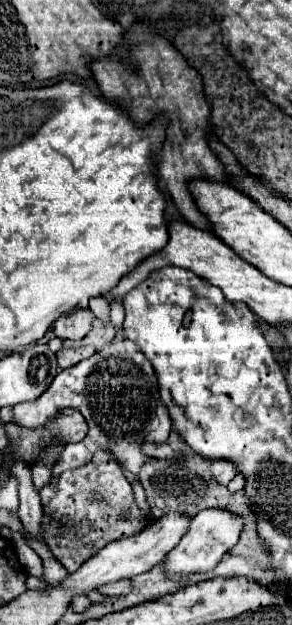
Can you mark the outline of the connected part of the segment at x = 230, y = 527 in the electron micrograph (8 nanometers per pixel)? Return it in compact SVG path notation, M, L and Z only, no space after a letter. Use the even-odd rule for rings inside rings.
M209 508L209 510L201 510L197 516L193 516L189 520L189 530L183 534L183 538L179 540L179 544L167 554L167 558L159 564L167 578L171 580L179 580L179 578L187 578L195 572L207 572L213 570L223 554L237 544L239 534L243 528L243 520L229 512L229 510L219 510L219 508Z

